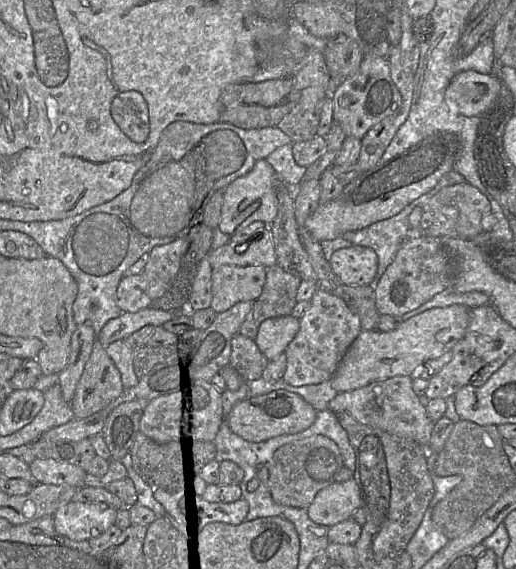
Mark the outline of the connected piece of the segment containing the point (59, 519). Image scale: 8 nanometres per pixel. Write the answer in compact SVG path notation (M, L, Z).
M70 501L52 516L58 534L74 541L84 541L115 525L116 515L116 509L102 502Z

